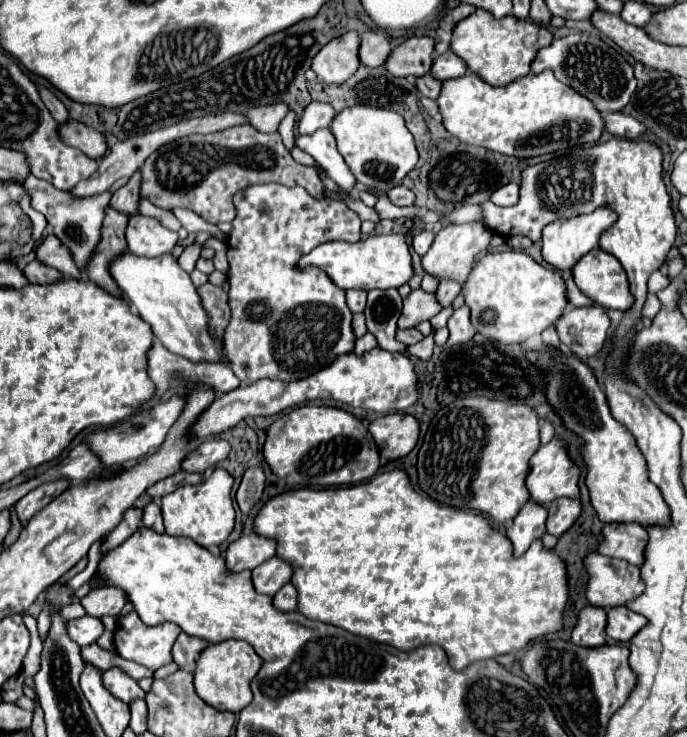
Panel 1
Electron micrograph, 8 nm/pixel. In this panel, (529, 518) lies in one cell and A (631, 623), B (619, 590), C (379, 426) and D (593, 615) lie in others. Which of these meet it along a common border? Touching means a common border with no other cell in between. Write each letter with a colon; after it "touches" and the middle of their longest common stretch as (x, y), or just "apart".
A: apart
B: apart
C: apart
D: apart

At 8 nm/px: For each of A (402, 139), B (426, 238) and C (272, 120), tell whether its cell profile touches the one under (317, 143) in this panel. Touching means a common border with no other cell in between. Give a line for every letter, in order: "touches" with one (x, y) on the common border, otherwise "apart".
A: touches (341, 154)
B: apart
C: apart

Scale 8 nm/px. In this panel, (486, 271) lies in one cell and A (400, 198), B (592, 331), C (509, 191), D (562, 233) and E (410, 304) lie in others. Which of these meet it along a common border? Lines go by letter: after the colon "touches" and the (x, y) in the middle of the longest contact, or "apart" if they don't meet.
A: apart
B: touches (562, 316)
C: apart
D: touches (553, 267)
E: apart

